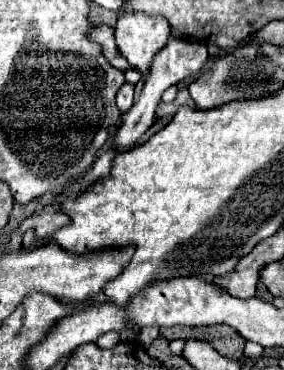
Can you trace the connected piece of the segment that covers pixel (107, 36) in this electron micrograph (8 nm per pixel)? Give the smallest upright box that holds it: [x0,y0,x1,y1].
[90,26,130,72]

